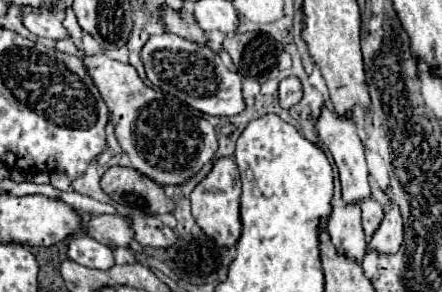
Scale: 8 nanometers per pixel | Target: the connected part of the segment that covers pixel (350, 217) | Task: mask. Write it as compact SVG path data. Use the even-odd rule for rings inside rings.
M349 203L343 209L333 207L327 223L327 233L331 235L331 241L341 255L353 257L359 263L363 261L367 239L361 227L361 209L355 203Z

